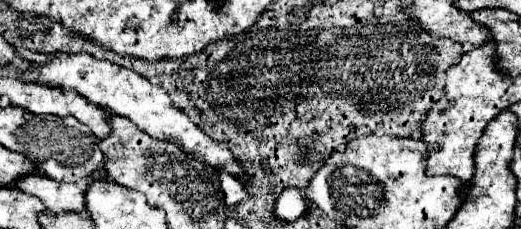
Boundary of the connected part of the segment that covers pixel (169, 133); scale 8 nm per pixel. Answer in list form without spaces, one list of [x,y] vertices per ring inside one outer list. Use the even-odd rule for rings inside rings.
[[[56,53],[50,55],[48,63],[32,63],[32,69],[24,73],[24,81],[40,81],[42,75],[42,85],[50,87],[60,87],[64,91],[78,91],[82,97],[90,99],[92,103],[108,109],[114,115],[130,119],[138,129],[146,131],[154,139],[170,141],[182,147],[186,155],[192,159],[198,159],[212,169],[222,169],[230,173],[236,179],[248,181],[248,173],[240,167],[240,163],[234,159],[232,151],[226,147],[226,143],[218,143],[212,137],[208,137],[204,131],[200,131],[198,125],[192,123],[192,119],[172,103],[168,91],[160,85],[152,85],[146,77],[142,77],[136,71],[124,69],[116,63],[96,59],[88,53],[78,53],[78,55],[66,55],[66,53]]]

